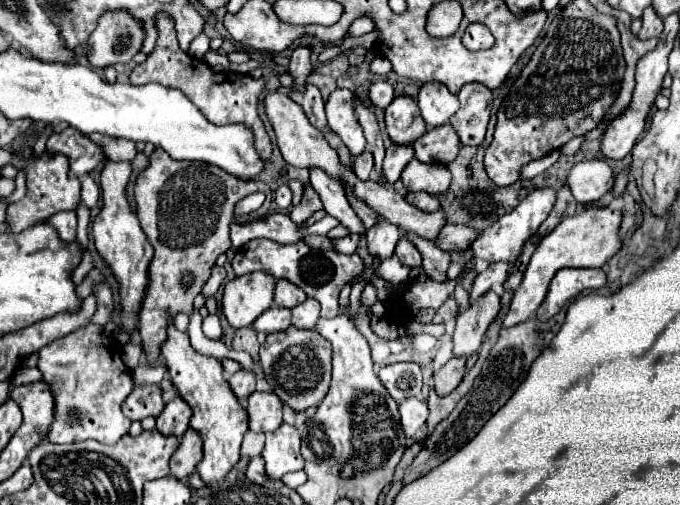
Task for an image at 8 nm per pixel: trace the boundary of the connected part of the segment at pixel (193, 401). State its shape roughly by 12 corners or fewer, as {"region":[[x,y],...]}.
{"region":[[169,321],[161,345],[203,441],[197,473],[223,481],[239,461],[247,411],[221,361]]}

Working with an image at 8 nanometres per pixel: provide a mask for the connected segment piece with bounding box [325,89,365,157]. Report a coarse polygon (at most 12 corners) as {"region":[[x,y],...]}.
{"region":[[337,89],[325,105],[329,127],[353,157],[365,149],[355,95]]}

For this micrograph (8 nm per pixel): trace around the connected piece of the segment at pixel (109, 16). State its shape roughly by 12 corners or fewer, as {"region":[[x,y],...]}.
{"region":[[105,13],[87,41],[89,63],[129,63],[141,51],[143,21]]}

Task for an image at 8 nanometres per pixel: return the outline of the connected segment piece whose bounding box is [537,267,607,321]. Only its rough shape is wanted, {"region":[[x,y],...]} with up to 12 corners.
{"region":[[559,269],[537,319],[549,321],[569,299],[599,289],[601,269]]}

